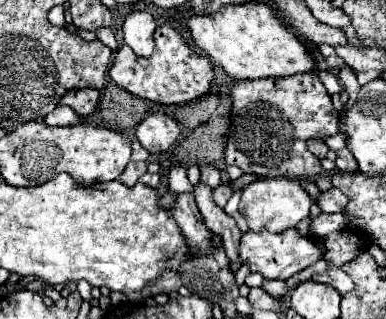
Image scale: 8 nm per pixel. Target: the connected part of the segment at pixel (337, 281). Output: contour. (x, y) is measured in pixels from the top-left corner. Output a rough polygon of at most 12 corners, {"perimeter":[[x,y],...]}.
{"perimeter":[[338,267],[316,275],[314,281],[332,285],[340,295],[354,289],[352,281]]}

